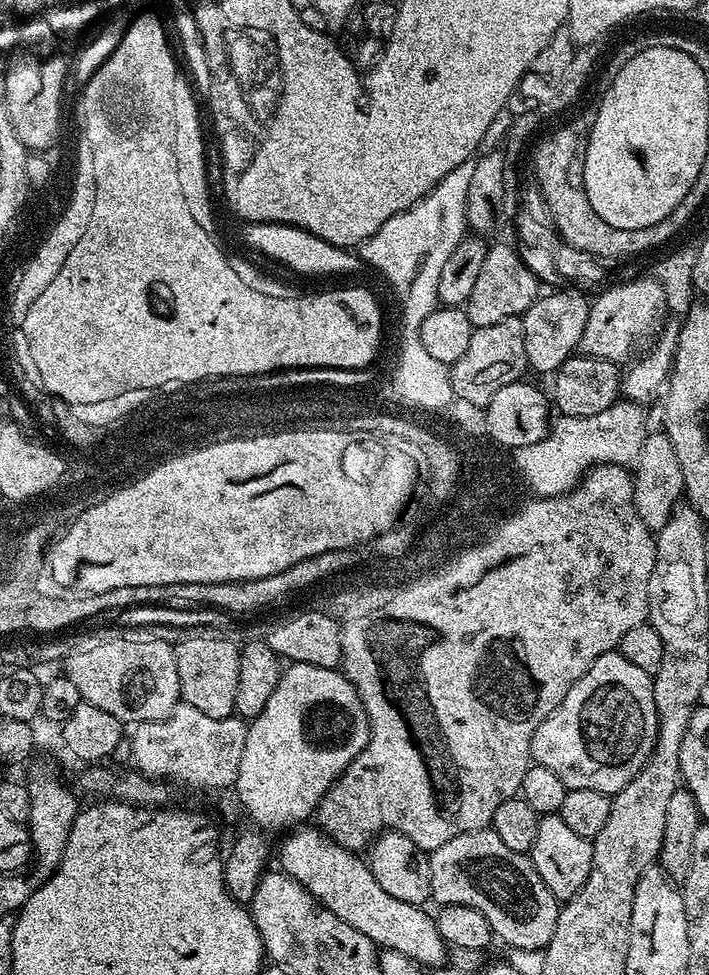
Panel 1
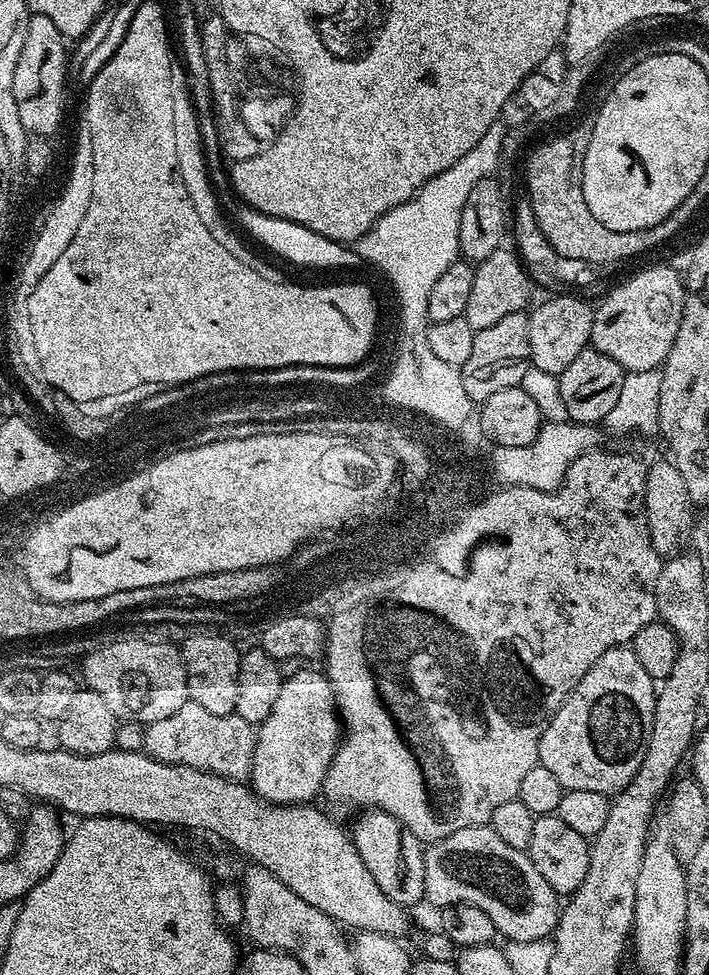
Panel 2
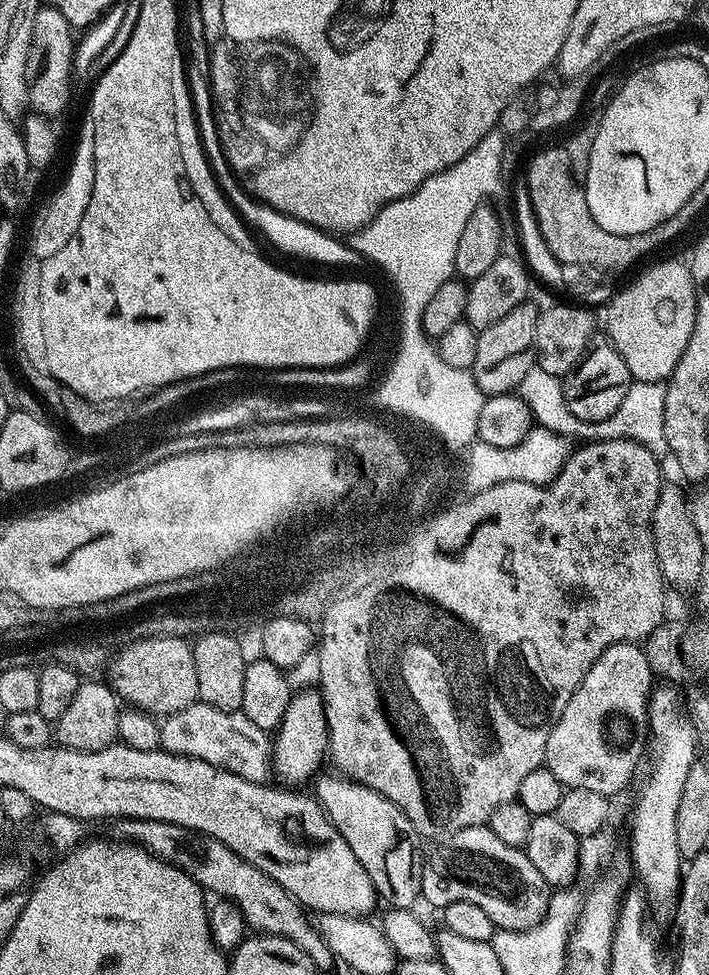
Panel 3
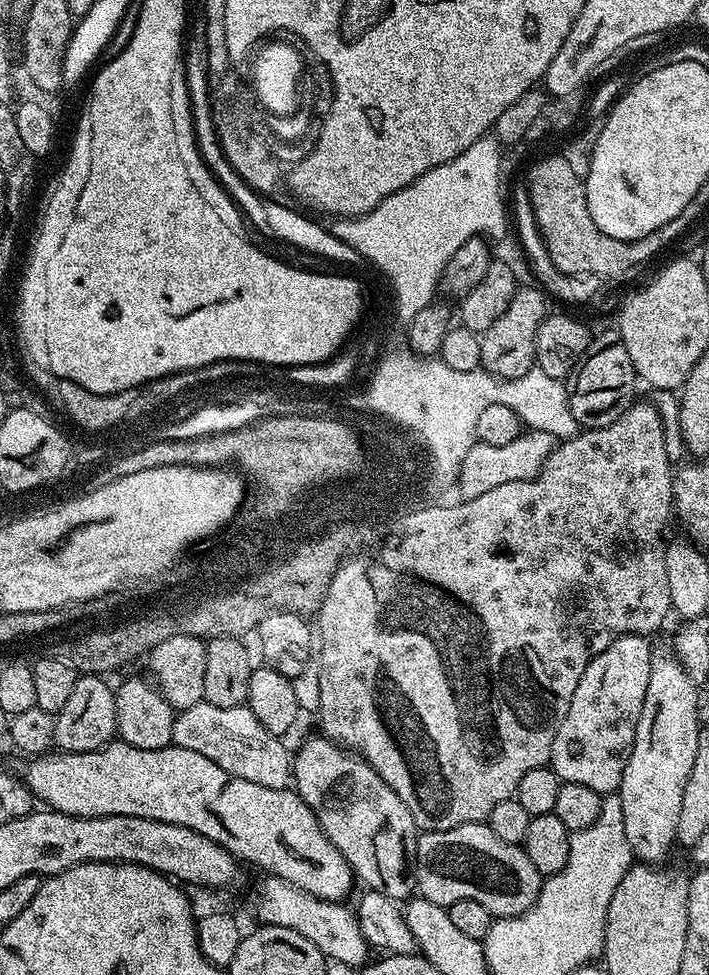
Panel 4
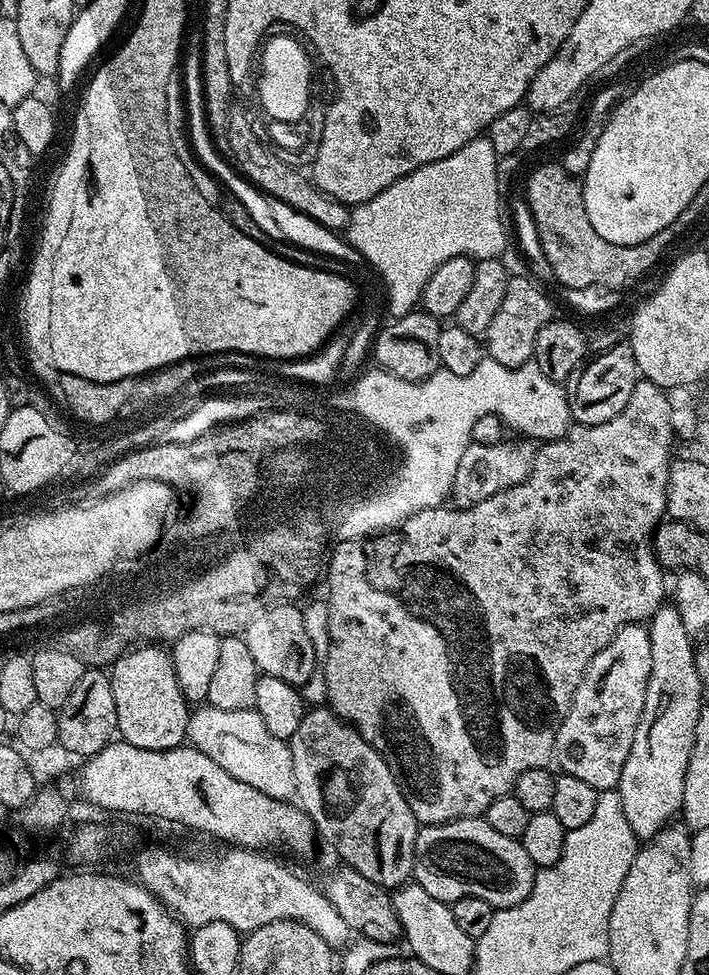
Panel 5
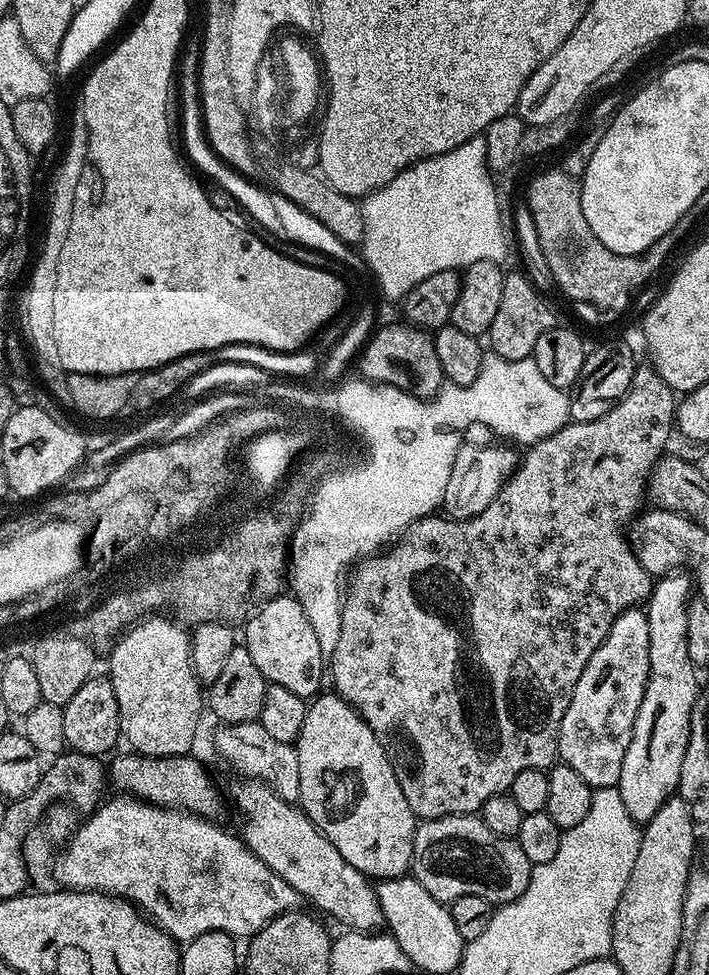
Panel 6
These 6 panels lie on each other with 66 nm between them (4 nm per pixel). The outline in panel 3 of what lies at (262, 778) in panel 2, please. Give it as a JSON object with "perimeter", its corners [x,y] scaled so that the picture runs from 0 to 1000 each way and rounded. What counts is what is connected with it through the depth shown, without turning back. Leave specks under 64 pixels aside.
{"perimeter":[[[440,708],[440,710],[419,709],[403,724],[403,732],[386,755],[384,765],[386,796],[395,799],[391,801],[399,802],[402,805],[429,806],[434,799],[439,801],[453,791],[453,789],[450,790],[451,783],[456,779],[458,783],[461,771],[463,742],[457,731],[457,717],[446,708]]]}

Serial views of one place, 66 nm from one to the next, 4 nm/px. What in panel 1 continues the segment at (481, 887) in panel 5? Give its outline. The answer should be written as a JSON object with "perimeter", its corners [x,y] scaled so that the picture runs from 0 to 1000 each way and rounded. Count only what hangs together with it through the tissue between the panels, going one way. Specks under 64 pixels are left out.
{"perimeter":[[[693,851],[646,855],[646,859],[635,859],[629,868],[618,868],[605,877],[608,922],[616,928],[650,927],[669,929],[669,933],[680,933],[685,937],[685,946],[691,946],[695,961],[718,973],[735,972],[760,976],[772,972],[776,962],[781,962],[781,950],[787,950],[787,937],[791,928],[784,919],[776,917],[770,905],[759,896],[749,881],[740,875],[717,871],[708,859]]]}

